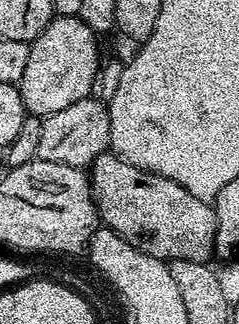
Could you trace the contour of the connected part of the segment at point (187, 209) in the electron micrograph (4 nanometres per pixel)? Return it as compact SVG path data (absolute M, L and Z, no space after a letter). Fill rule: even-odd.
M109 150L90 165L92 196L103 227L114 230L130 246L165 262L181 260L208 264L216 251L216 213L206 200L194 198L190 190L153 172L130 166Z

